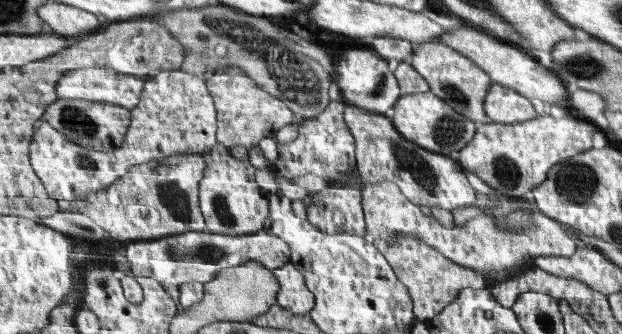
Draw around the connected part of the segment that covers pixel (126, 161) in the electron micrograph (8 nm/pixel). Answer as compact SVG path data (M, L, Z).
M179 70L163 71L157 76L145 80L145 86L139 106L132 110L131 124L121 147L107 152L91 151L83 145L70 141L62 132L45 122L35 131L35 140L31 142L31 162L39 178L46 185L47 192L55 200L69 200L72 197L97 193L109 188L126 175L130 168L143 163L151 163L158 159L166 159L173 155L204 155L218 143L218 113L215 110L213 96L207 90L202 76Z

